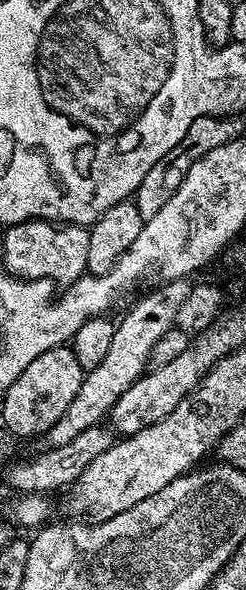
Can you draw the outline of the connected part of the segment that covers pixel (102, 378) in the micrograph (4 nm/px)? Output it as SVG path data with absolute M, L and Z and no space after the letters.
M170 278L159 286L155 292L150 292L147 296L142 296L138 304L134 304L126 312L126 317L120 319L114 325L112 342L100 366L96 370L85 373L80 382L80 391L76 398L72 398L72 406L68 406L66 413L46 431L45 443L49 447L64 446L76 438L76 434L84 434L84 430L97 428L109 417L112 406L132 386L141 378L142 373L147 371L152 354L152 346L168 334L170 328L175 327L178 318L178 307L180 302L190 293L192 284L186 278Z

